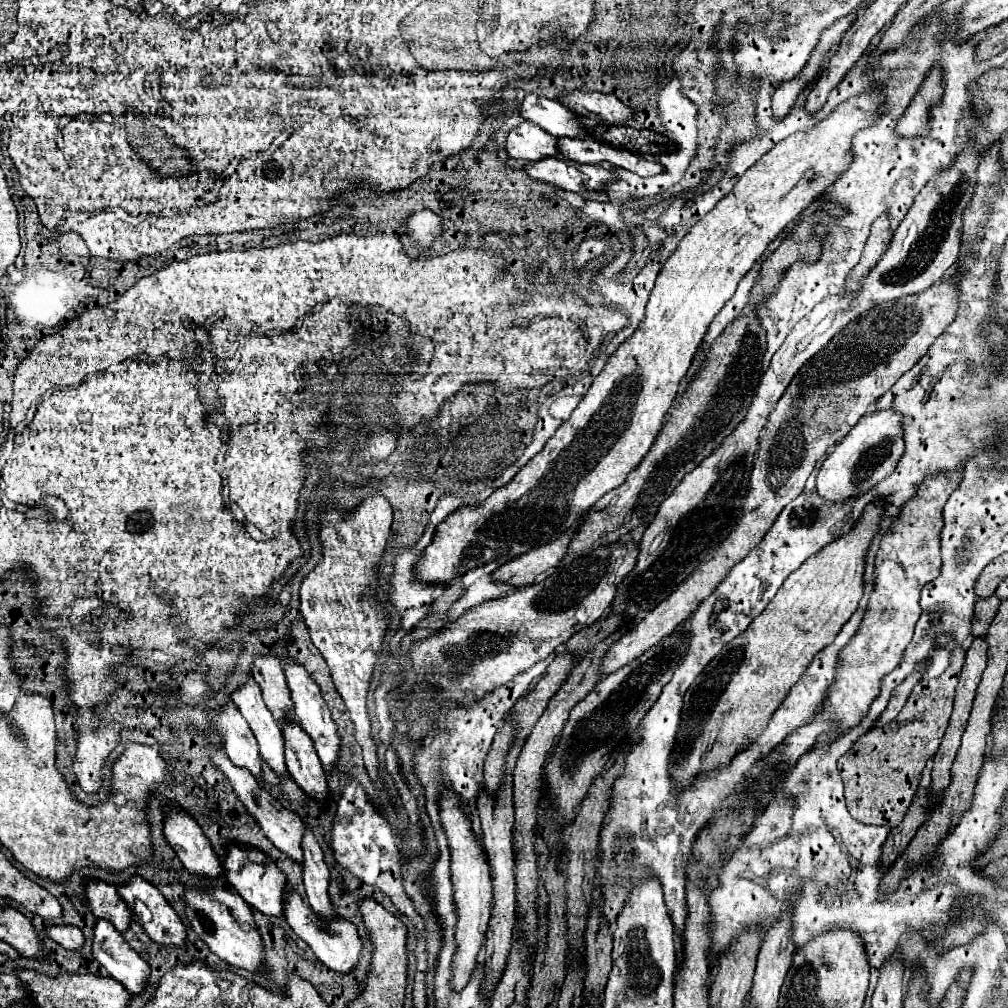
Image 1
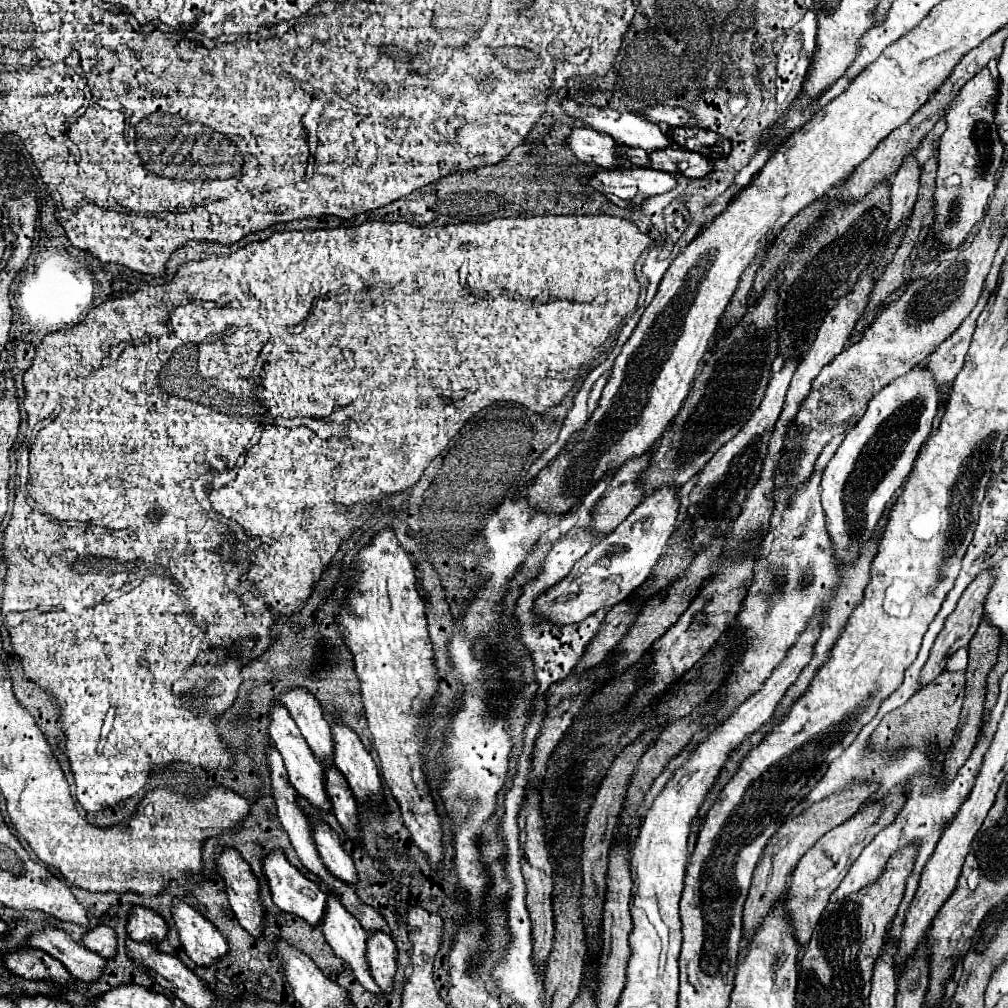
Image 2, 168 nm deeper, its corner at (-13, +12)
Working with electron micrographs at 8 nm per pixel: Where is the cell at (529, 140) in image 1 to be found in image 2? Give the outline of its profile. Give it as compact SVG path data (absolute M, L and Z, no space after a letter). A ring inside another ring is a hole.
M574 128L572 136L568 138L568 148L576 154L578 160L606 170L616 170L618 166L628 164L622 154L618 154L618 144L608 134L598 134L590 128Z

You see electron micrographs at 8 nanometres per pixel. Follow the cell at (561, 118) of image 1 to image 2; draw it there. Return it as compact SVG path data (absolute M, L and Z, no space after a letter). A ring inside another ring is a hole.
M562 100L560 104L572 118L578 118L582 120L586 126L598 130L598 132L604 132L608 136L612 136L616 142L620 144L626 144L626 146L634 146L634 148L642 148L642 150L664 150L668 146L674 144L674 140L670 138L670 134L666 132L666 128L660 128L658 124L646 120L644 116L638 116L638 114L630 114L630 112L616 112L616 110L602 110L602 108L596 108L596 106L580 106L576 104L574 100Z

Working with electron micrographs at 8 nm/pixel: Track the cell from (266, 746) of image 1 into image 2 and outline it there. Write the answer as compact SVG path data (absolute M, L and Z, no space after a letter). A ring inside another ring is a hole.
M278 702L270 708L270 736L272 736L276 750L284 758L288 778L292 786L296 788L296 792L304 796L312 804L312 808L316 808L318 812L332 812L332 804L328 800L326 784L324 784L324 766L322 762L318 762L318 758L314 758L314 754L310 754L310 746L306 746L306 740L302 738L298 726L294 726L294 720L290 718L288 710Z

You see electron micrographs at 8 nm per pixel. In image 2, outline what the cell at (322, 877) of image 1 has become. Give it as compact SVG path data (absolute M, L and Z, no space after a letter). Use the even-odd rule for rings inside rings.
M328 894L326 914L322 920L322 932L334 954L350 964L356 980L372 994L382 996L380 986L374 982L366 962L366 938L358 918L354 918L340 902L336 894Z

